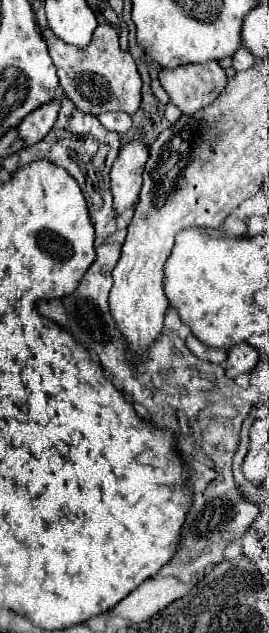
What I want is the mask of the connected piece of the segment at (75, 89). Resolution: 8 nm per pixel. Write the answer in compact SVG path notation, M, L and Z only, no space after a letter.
M99 23L93 39L87 47L75 47L67 45L61 39L57 39L49 31L41 31L43 39L47 43L49 55L53 59L53 65L57 67L59 83L63 85L65 95L75 103L75 107L83 113L101 115L105 111L123 111L123 113L135 113L141 103L141 77L137 73L135 61L131 53L121 51L119 35L109 23Z

